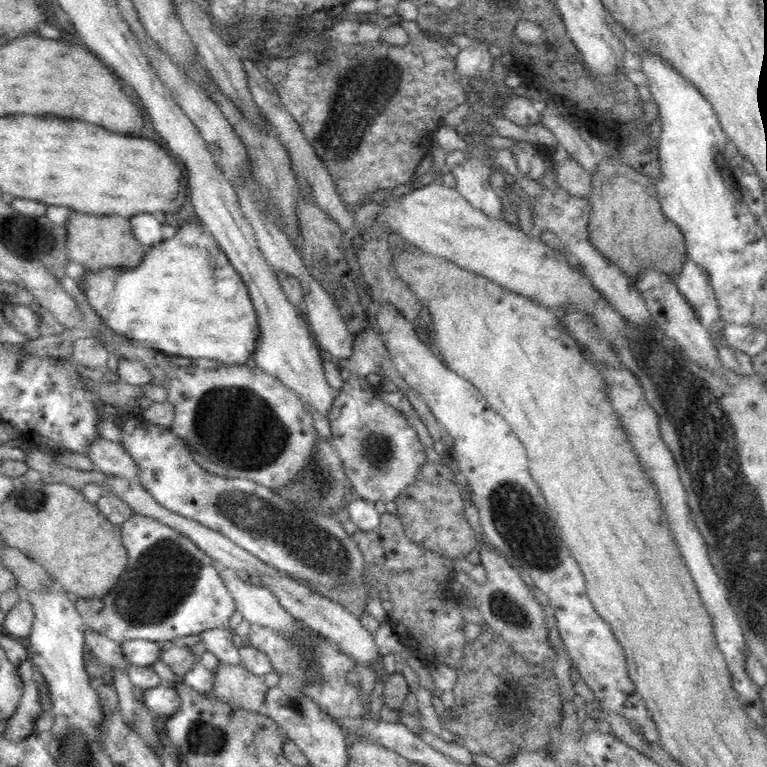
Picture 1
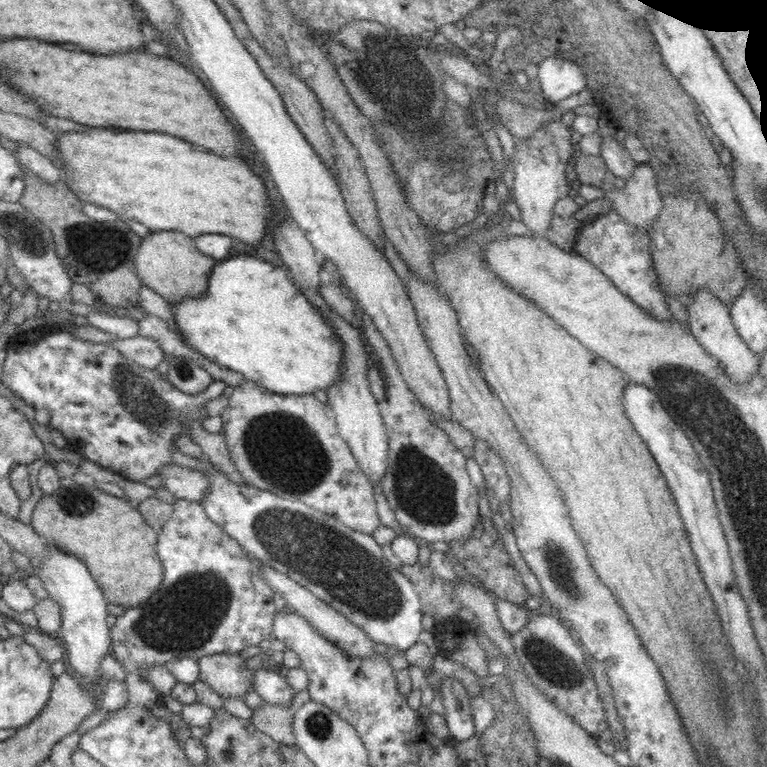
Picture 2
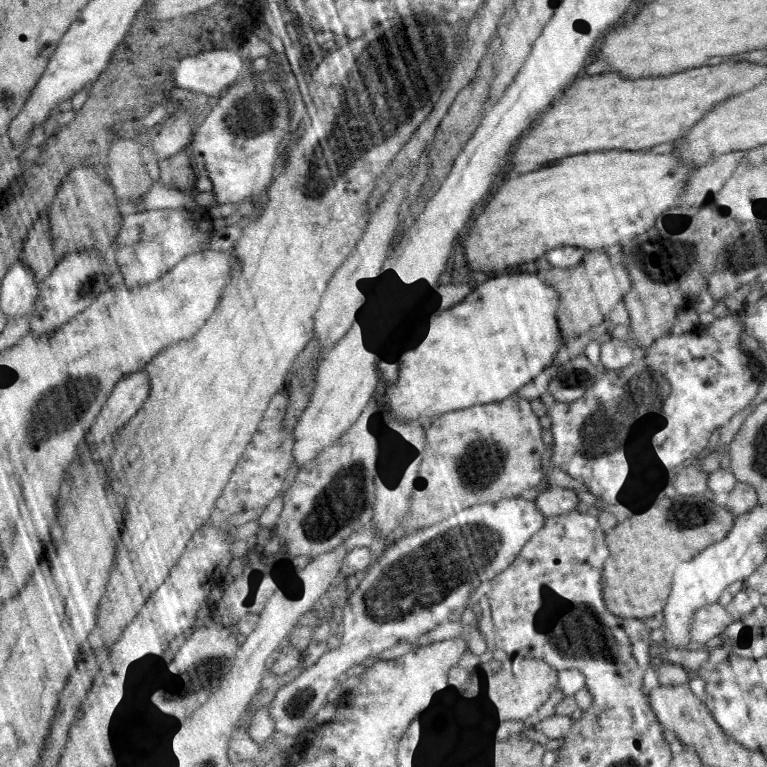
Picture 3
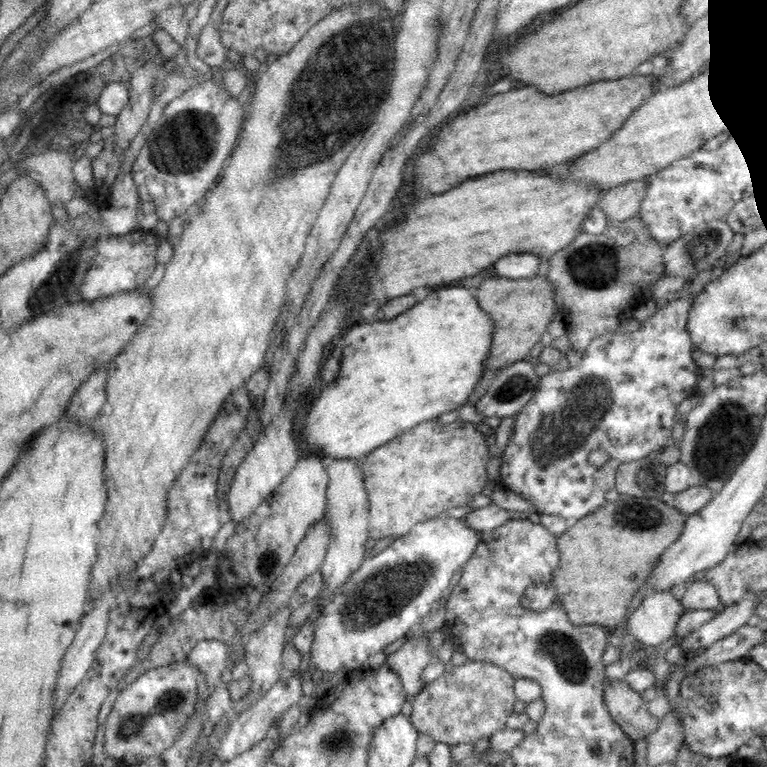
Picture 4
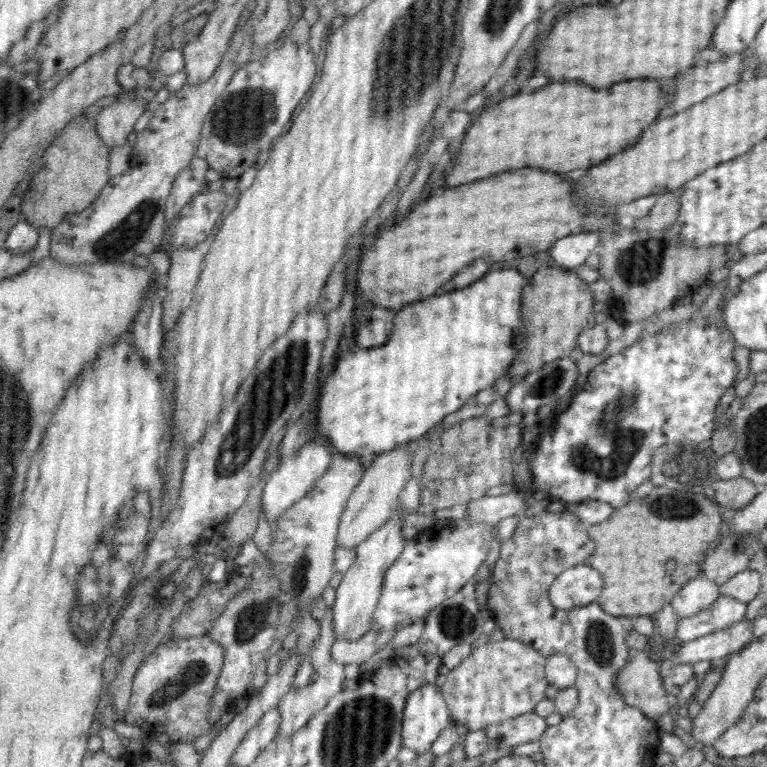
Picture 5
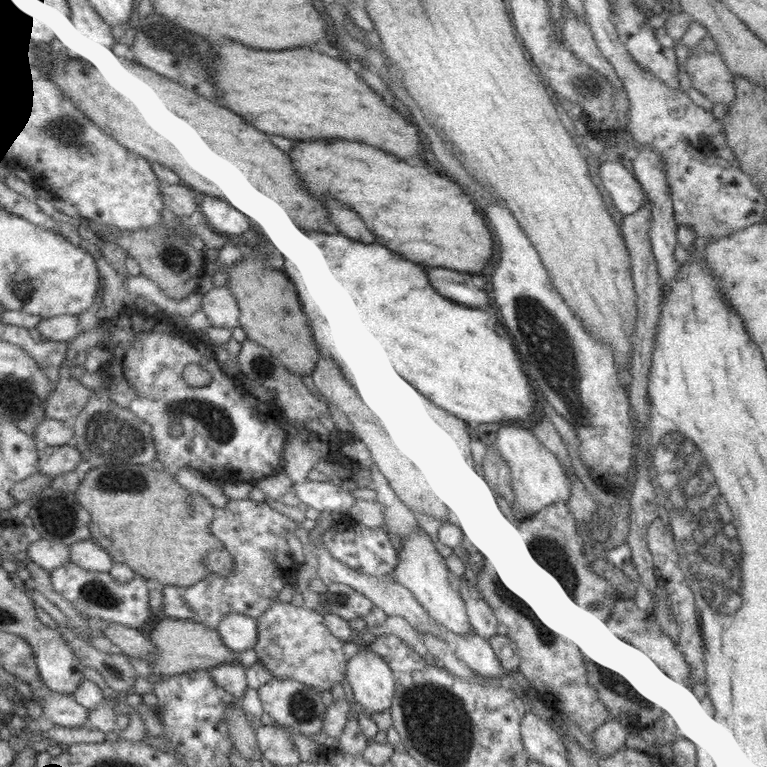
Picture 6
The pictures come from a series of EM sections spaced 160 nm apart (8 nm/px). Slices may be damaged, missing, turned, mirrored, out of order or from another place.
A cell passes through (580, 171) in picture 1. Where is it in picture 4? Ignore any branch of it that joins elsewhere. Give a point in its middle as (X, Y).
(53, 168)

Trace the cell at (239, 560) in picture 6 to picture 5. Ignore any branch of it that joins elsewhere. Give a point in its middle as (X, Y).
(599, 756)

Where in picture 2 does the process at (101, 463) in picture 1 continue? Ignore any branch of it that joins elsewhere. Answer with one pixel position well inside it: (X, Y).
(185, 485)

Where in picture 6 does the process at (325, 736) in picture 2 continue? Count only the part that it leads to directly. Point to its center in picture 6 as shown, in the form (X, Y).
(370, 677)

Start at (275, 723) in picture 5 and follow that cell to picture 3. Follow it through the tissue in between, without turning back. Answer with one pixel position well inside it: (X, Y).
(429, 573)

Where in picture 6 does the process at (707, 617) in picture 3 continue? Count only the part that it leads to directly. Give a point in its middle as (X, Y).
(85, 554)

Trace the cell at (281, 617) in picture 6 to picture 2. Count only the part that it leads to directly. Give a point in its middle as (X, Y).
(225, 674)

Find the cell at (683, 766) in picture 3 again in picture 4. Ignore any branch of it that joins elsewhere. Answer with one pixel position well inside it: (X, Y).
(662, 745)

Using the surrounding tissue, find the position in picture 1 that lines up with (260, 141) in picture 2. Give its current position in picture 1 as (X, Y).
(190, 121)

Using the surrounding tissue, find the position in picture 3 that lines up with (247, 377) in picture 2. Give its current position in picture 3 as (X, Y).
(522, 388)

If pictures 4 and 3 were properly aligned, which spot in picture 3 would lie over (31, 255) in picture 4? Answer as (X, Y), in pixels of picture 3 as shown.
(89, 220)

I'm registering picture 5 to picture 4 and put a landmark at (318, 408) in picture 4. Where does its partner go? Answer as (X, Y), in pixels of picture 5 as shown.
(368, 387)

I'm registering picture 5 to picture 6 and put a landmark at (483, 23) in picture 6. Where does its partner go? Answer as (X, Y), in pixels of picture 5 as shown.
(349, 56)

